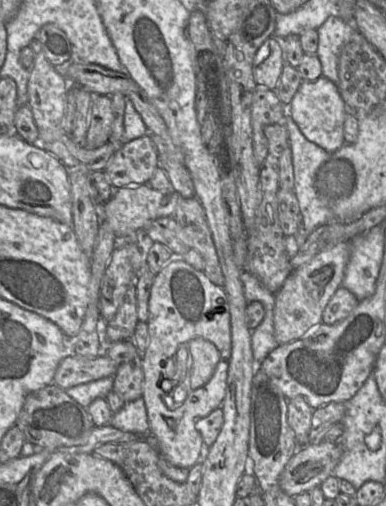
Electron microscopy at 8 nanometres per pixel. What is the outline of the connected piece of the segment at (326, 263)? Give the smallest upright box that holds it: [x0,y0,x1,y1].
[274,241,350,345]

